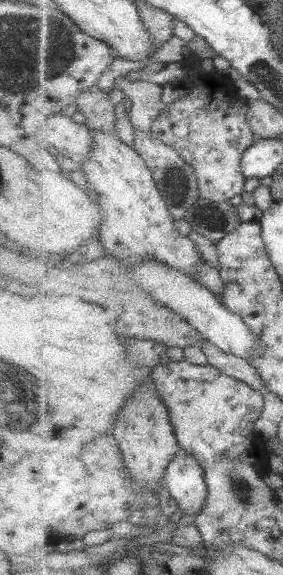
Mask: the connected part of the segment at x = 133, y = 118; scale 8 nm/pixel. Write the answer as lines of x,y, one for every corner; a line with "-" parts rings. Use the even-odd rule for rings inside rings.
118,77
115,88
120,89
131,101
133,114
130,115
130,121
134,128
151,132
155,120
166,108
161,99
162,85
154,82
132,82
128,78

